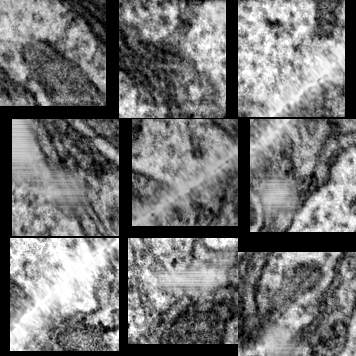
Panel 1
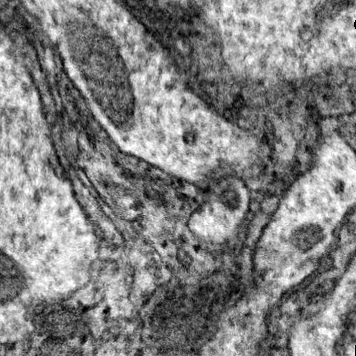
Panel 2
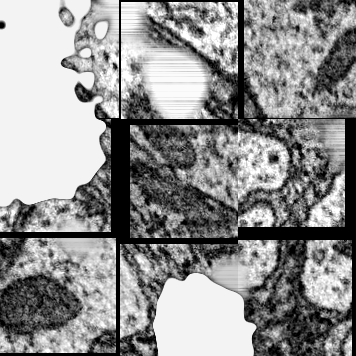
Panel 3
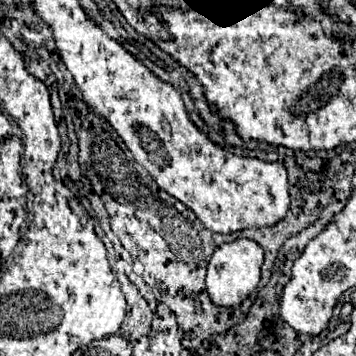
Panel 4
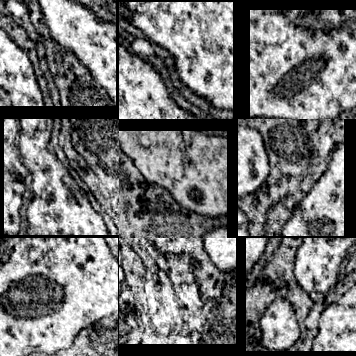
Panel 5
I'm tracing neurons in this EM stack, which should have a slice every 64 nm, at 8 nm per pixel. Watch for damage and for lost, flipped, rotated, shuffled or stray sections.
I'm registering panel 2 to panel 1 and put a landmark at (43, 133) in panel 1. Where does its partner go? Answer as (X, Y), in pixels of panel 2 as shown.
(44, 83)

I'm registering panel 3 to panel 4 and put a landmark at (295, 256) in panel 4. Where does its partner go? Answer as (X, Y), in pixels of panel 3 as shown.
(306, 217)

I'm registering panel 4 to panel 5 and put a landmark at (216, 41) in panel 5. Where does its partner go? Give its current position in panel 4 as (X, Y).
(239, 72)

